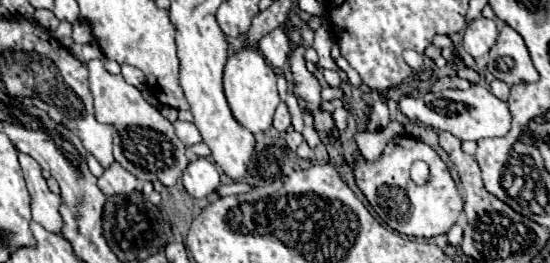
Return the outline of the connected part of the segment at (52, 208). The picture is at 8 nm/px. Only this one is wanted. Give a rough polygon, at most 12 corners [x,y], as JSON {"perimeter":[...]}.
{"perimeter":[[18,151],[32,195],[32,217],[60,233],[60,195],[54,195],[40,165]]}

